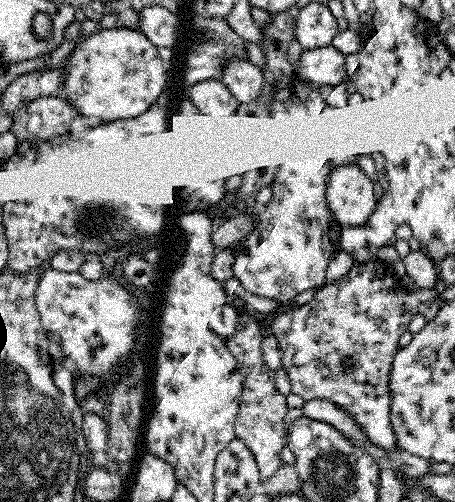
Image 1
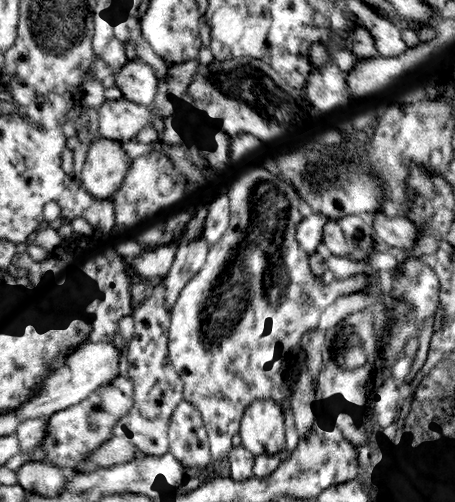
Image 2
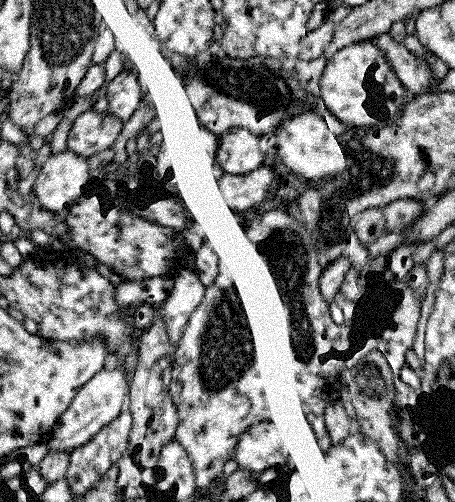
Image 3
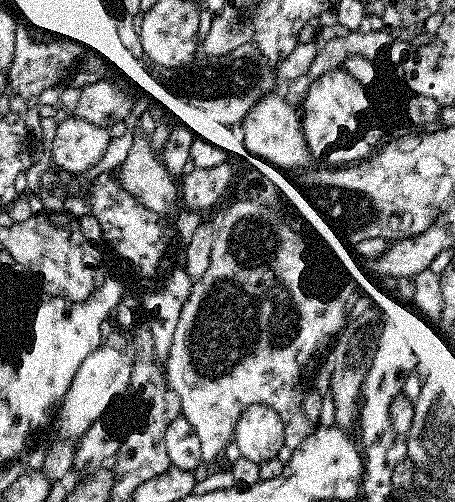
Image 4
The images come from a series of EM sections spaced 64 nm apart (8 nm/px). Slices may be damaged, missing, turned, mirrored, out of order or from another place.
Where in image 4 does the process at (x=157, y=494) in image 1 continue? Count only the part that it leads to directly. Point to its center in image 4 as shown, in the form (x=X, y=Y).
(x=258, y=434)

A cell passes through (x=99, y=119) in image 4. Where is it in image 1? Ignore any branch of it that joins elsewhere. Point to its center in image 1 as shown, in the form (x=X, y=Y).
(x=327, y=66)

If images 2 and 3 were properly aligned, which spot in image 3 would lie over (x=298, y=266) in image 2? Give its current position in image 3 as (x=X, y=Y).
(x=319, y=320)

